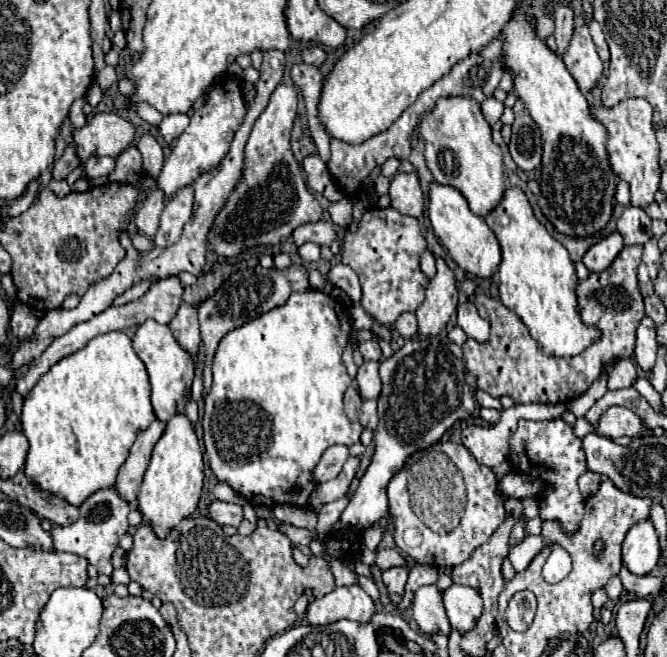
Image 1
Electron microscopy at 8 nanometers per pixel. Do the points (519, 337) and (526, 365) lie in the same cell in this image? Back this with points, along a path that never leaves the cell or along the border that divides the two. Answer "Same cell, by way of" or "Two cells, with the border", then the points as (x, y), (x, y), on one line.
Same cell, by way of (524, 352)

